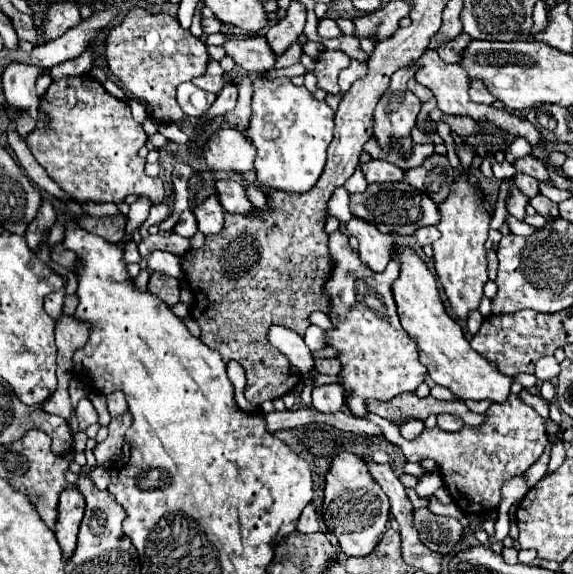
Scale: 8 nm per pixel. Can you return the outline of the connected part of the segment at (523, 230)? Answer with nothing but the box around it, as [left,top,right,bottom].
[504,214,536,236]

